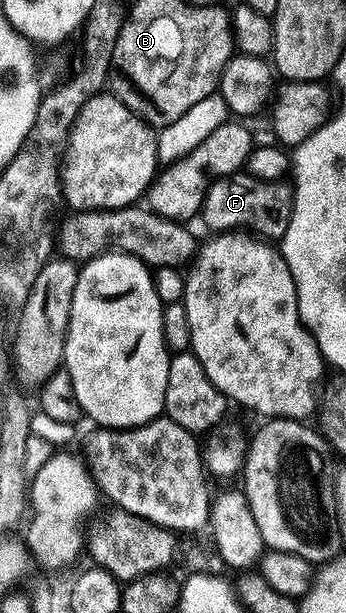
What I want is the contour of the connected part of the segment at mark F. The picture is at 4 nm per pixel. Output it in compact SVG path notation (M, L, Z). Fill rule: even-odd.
M234 174L222 176L209 185L199 216L205 219L207 227L213 228L209 230L214 233L248 230L266 241L277 242L283 234L287 234L292 202L292 183L284 179L259 180L248 174Z

